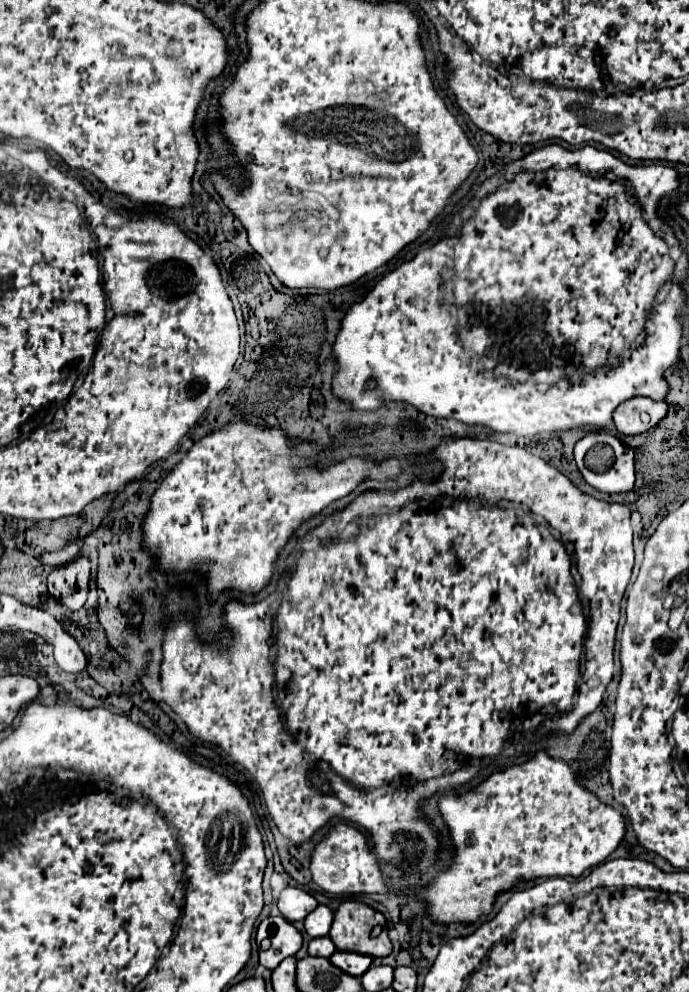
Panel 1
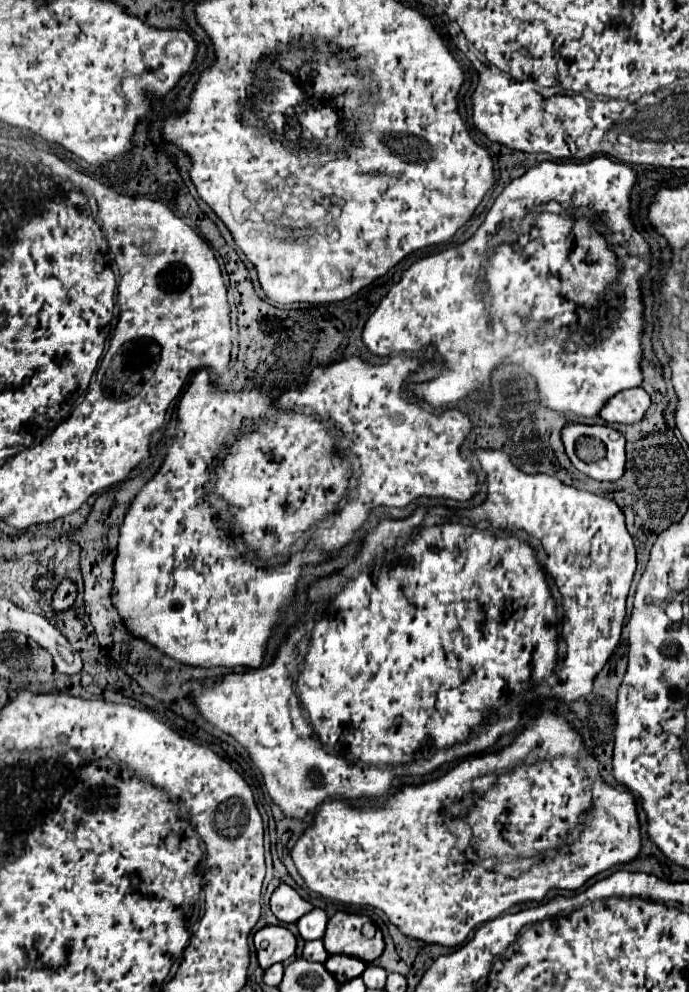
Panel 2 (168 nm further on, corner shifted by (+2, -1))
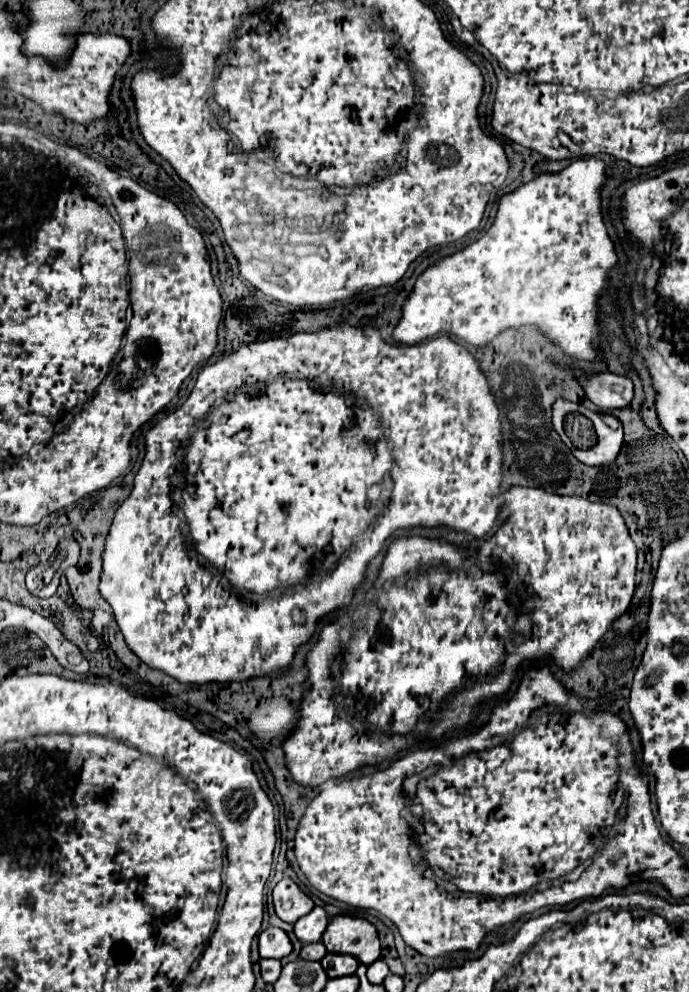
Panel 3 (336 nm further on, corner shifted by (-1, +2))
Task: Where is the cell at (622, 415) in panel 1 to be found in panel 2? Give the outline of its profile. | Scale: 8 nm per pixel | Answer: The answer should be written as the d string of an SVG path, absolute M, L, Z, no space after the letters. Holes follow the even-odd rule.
M633 388L633 390L625 390L619 392L617 396L613 396L613 400L609 400L609 404L603 408L603 412L599 414L603 420L607 420L609 424L637 424L645 418L645 412L651 406L651 398L643 388Z

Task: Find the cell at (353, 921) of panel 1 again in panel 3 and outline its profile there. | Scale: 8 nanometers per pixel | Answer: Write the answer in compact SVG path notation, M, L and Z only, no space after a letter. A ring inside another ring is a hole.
M336 915L330 919L322 943L328 953L346 953L356 957L362 965L372 965L380 959L380 941L372 923L366 919L354 919L348 915Z

